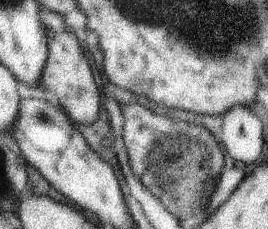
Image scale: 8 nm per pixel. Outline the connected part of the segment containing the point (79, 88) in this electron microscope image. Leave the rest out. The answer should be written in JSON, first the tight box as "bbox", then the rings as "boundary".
{"bbox":[39,28,101,125],"boundary":[[[46,28],[45,31],[47,31],[49,46],[39,87],[43,87],[44,91],[48,90],[55,93],[59,105],[72,121],[83,125],[95,123],[99,109],[101,109],[101,93],[95,84],[93,71],[87,62],[85,51],[80,46],[77,36],[66,30],[58,33]]]}

